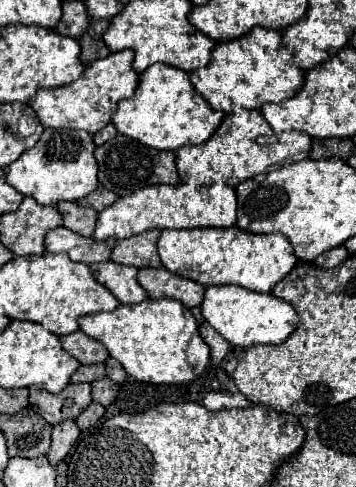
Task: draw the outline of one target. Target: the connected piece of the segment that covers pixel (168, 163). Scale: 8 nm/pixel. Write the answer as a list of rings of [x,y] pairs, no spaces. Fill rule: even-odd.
[[[117,135],[113,139],[109,139],[107,143],[99,145],[95,149],[95,159],[99,165],[99,183],[113,191],[115,195],[123,197],[123,195],[131,195],[147,185],[159,185],[159,183],[179,183],[179,175],[177,175],[177,167],[175,167],[175,153],[173,151],[157,151],[157,149],[147,149],[147,145],[133,141],[125,135]]]

